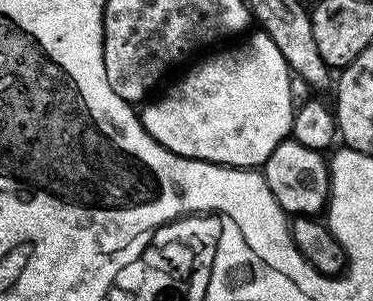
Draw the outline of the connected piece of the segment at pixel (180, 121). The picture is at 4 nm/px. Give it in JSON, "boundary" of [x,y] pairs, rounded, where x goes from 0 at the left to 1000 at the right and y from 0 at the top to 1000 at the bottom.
{"boundary":[[[697,96],[686,110],[689,116],[668,113],[651,133],[657,143],[625,169],[582,166],[568,176],[582,183],[568,183],[560,196],[539,193],[539,209],[517,236],[496,233],[483,276],[466,279],[432,329],[410,326],[383,359],[389,369],[373,372],[391,442],[402,442],[418,475],[501,528],[547,528],[555,542],[595,542],[657,561],[705,558],[751,475],[775,458],[788,379],[788,262],[769,203],[716,106]]]}

